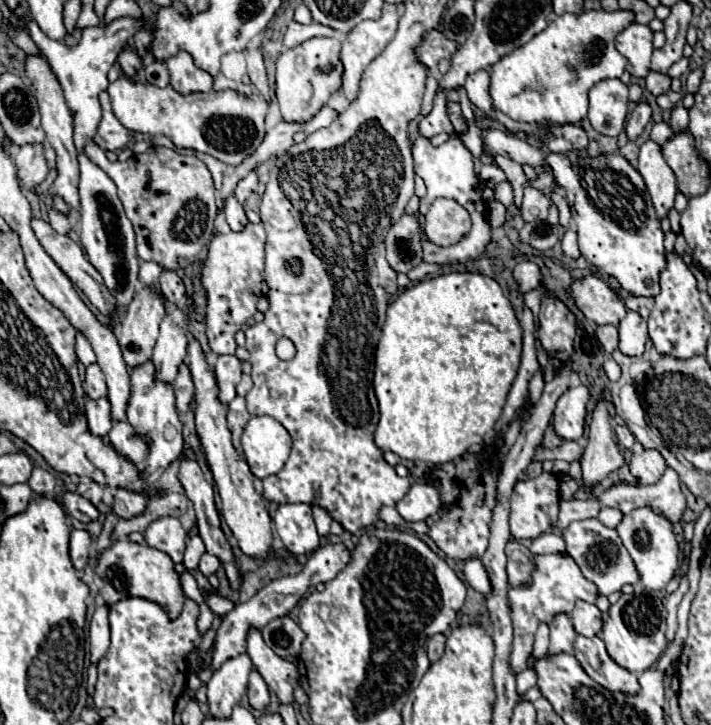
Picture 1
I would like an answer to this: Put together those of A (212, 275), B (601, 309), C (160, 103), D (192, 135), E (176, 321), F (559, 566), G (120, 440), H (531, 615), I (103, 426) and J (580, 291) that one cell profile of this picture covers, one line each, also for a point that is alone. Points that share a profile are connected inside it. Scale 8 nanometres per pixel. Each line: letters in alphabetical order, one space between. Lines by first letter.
A
B J
C D
E
F H
G
I

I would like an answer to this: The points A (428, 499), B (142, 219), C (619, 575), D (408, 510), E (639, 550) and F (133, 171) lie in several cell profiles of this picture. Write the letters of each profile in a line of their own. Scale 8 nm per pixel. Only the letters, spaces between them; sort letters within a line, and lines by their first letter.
A D
B F
C
E

